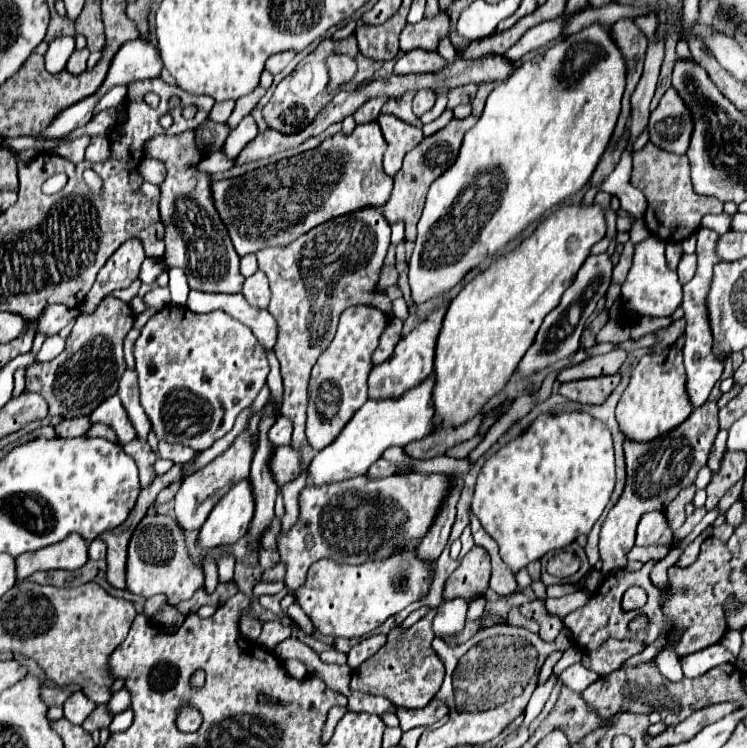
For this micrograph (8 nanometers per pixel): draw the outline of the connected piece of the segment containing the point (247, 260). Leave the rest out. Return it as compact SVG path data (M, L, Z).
M247 255L241 259L241 273L243 277L251 277L257 271L257 257L255 255Z

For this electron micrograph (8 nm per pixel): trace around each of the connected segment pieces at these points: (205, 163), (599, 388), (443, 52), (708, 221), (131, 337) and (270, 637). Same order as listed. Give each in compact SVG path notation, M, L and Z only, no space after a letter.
M217 149L215 153L207 155L207 157L202 159L197 165L197 169L205 173L223 173L223 171L229 171L229 169L233 169L233 167L235 167L235 159L233 159L233 157L227 157L227 155L223 153L223 149Z
M621 373L593 377L593 379L585 379L585 381L583 379L571 381L571 383L563 383L559 387L559 393L575 403L601 405L613 393L613 389L619 385L619 381L621 381Z
M445 37L445 39L441 39L441 41L439 41L437 53L439 53L445 61L453 61L453 59L455 59L455 55L457 55L457 51L455 51L453 43L449 41L449 37Z
M724 212L719 215L705 215L701 227L714 230L721 236L731 230L731 216Z
M131 329L127 339L125 339L125 361L127 361L127 367L135 367L135 359L133 359L133 347L135 347L135 341L139 337L141 329Z
M269 621L269 623L263 623L263 631L257 639L257 643L267 649L267 651L273 651L281 641L285 641L287 637L291 637L291 627L279 623L279 621Z

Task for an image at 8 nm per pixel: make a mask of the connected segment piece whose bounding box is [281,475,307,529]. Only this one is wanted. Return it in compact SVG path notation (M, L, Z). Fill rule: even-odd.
M301 475L299 479L291 481L291 483L285 483L281 487L283 491L283 501L285 501L285 515L281 519L281 525L283 529L291 527L297 519L297 499L299 499L299 491L307 485L307 475Z

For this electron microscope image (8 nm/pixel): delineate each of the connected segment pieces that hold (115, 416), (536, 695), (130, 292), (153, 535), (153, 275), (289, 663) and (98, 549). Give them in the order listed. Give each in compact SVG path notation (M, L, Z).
M113 395L111 399L107 399L107 403L99 405L91 413L91 421L99 421L99 423L105 423L105 425L113 427L117 431L119 445L125 445L125 443L129 443L129 441L133 441L137 437L135 429L133 429L133 423L129 421L127 411L121 405L121 399L117 395Z
M552 673L544 685L535 689L524 712L523 727L528 728L539 716L557 681L557 676Z
M137 279L137 281L133 281L131 283L131 287L127 287L127 289L121 289L121 291L115 291L113 295L117 297L117 299L121 299L121 301L131 301L135 295L137 295L137 291L139 291L139 285L141 285L141 281Z
M145 515L135 529L129 543L127 559L127 589L145 599L153 595L165 595L169 605L177 605L193 597L197 589L205 583L205 573L187 553L185 533L179 523L169 515Z
M145 258L141 266L139 279L145 284L153 284L158 275L164 272L165 261L155 258Z
M285 659L285 661L283 661L283 667L285 667L287 673L293 675L295 679L303 679L303 677L307 677L305 663L299 661L299 659Z
M95 539L95 543L89 543L89 559L105 559L107 545L101 539Z

